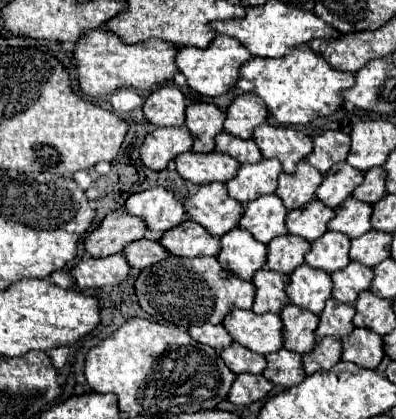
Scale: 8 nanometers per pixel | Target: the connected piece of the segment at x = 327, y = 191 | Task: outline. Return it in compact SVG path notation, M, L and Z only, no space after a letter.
M338 162L338 166L332 166L326 174L322 184L318 186L316 198L322 200L328 208L340 206L352 190L362 182L362 172L352 168L348 162Z

